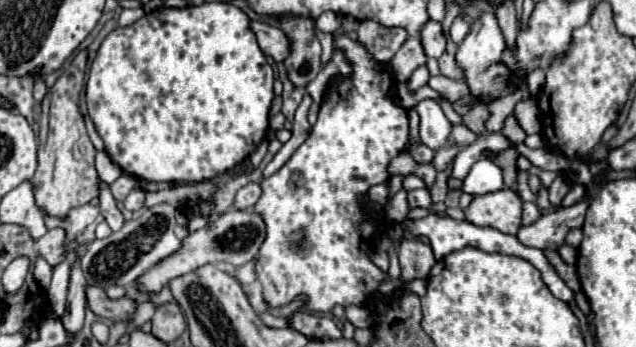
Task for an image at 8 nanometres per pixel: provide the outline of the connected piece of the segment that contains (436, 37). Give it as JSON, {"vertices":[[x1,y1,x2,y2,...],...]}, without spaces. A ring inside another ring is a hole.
{"vertices":[[427,21,427,25,421,31,421,43,423,43,427,57,441,57,441,53,445,51,445,43,447,43,441,23]]}

